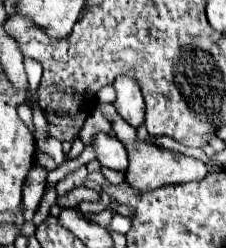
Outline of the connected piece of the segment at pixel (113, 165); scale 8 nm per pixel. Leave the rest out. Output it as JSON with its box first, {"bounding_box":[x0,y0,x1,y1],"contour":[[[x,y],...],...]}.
{"bounding_box":[91,133,127,171],"contour":[[[97,133],[91,141],[91,147],[97,153],[97,159],[103,167],[125,171],[127,169],[127,153],[121,141],[109,133]]]}

